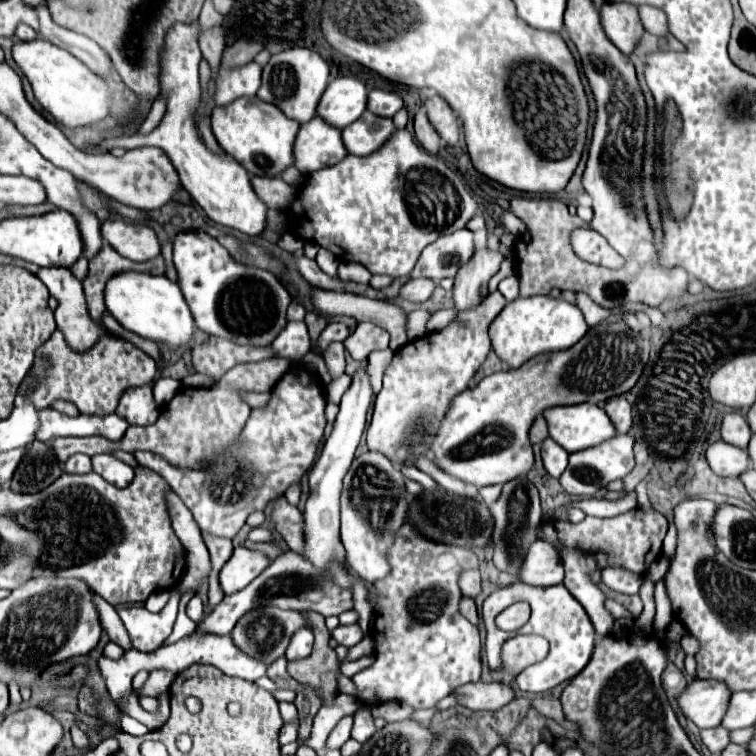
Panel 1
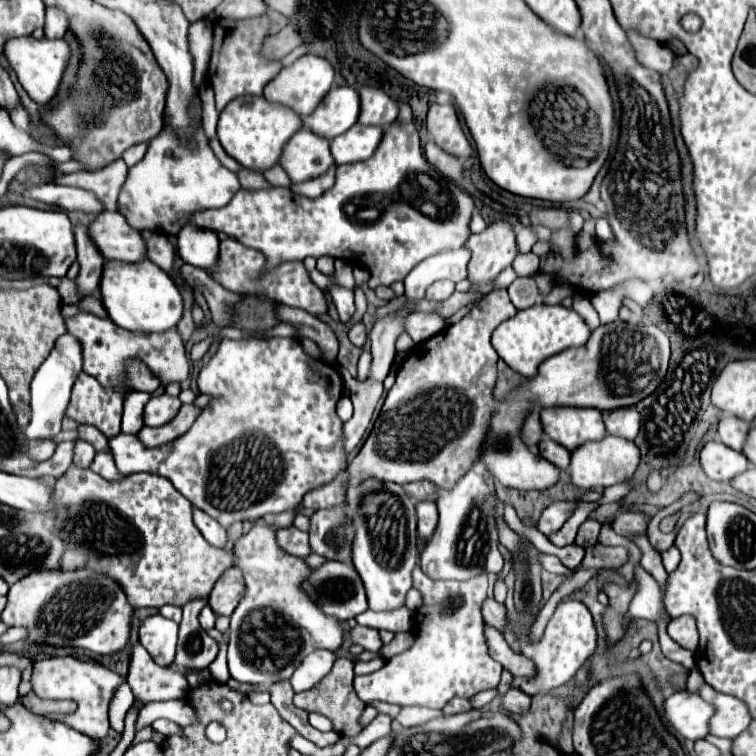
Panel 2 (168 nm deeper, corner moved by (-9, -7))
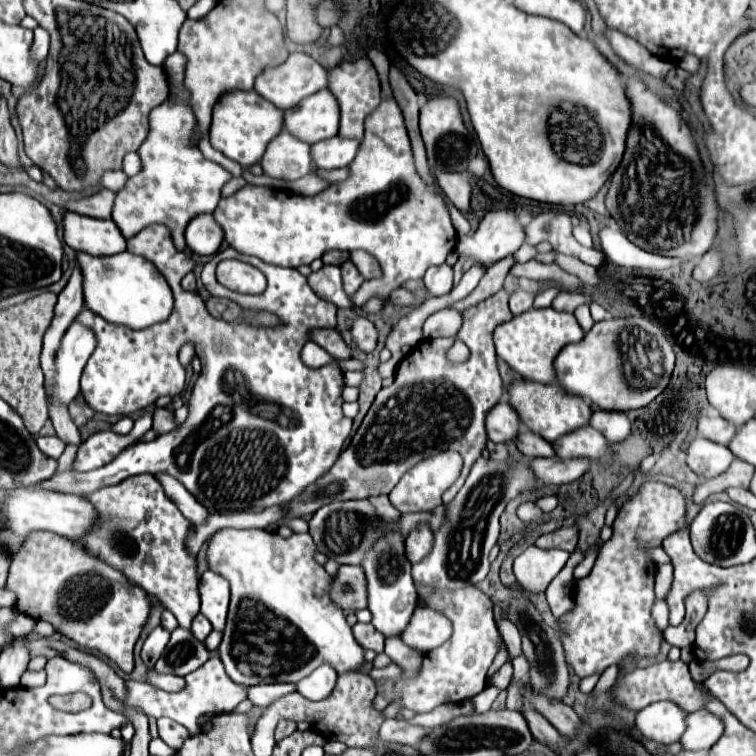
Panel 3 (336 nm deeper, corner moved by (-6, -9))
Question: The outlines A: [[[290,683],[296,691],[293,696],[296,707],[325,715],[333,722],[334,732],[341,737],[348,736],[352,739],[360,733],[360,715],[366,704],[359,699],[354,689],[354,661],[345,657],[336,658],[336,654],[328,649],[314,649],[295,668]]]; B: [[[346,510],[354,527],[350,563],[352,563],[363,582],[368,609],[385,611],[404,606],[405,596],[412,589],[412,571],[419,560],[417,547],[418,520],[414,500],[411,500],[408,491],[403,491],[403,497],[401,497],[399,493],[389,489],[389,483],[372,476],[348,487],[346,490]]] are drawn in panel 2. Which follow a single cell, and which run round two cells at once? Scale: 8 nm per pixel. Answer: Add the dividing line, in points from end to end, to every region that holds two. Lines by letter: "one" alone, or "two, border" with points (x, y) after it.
A: two, border (336, 658), (331, 668), (310, 689), (296, 693)
B: one

